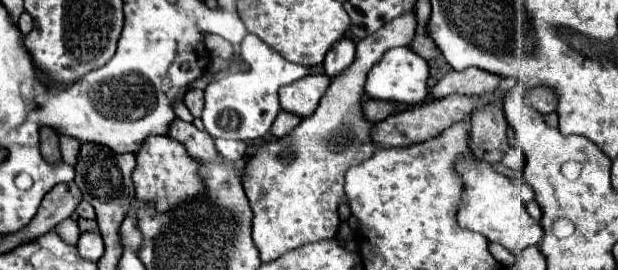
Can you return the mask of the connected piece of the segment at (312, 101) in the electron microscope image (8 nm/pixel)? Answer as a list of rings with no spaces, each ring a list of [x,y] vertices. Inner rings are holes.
[[[309,74],[301,82],[293,82],[279,90],[281,108],[301,118],[315,112],[321,96],[325,94],[331,78],[327,74]]]

